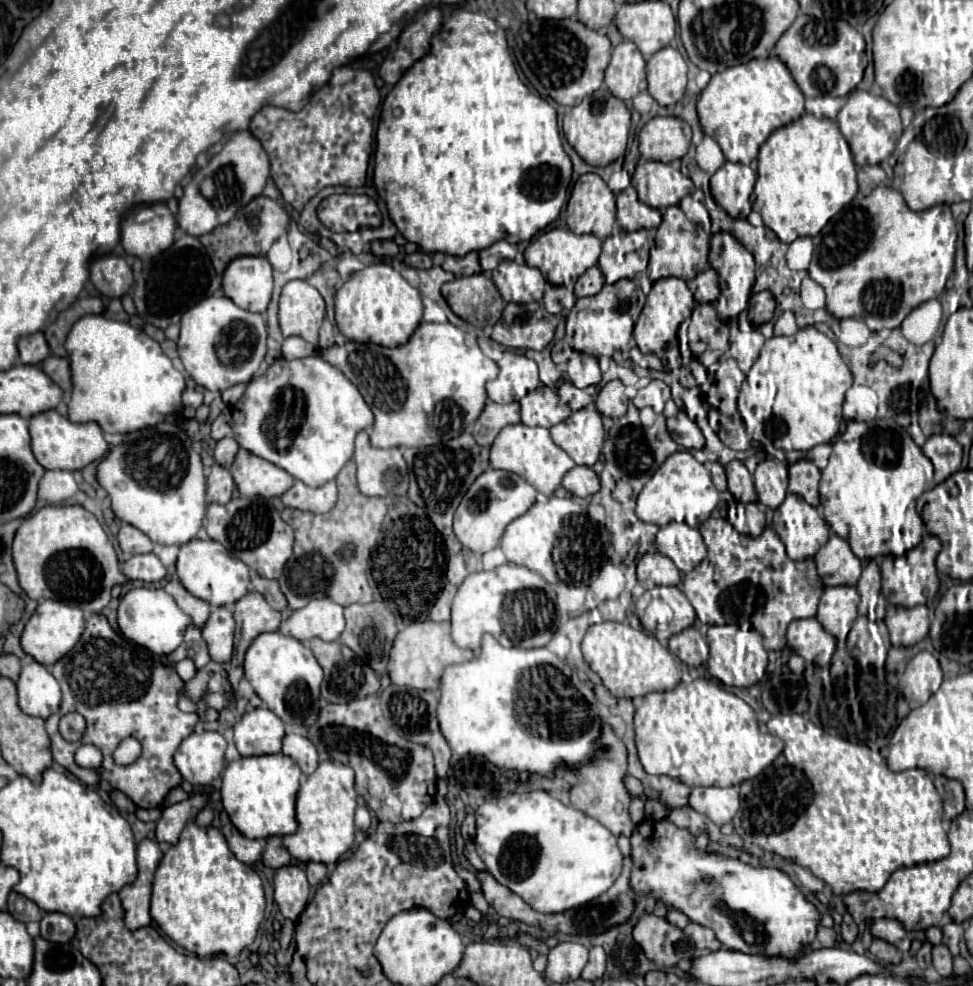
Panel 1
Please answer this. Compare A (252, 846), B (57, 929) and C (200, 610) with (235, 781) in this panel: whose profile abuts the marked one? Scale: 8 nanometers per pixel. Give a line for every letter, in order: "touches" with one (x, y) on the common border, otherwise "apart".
A: touches (238, 829)
B: apart
C: apart

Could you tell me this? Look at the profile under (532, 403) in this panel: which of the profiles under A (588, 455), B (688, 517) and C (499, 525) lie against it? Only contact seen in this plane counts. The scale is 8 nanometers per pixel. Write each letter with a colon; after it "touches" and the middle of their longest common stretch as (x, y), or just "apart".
A: touches (561, 421)
B: apart
C: apart

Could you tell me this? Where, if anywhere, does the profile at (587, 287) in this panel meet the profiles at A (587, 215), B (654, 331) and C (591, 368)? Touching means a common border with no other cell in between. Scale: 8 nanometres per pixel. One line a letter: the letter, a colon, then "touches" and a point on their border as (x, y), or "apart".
A: apart
B: apart
C: apart

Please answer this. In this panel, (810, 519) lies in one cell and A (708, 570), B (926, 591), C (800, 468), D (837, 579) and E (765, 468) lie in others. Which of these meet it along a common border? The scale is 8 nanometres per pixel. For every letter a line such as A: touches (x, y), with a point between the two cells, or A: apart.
A: touches (785, 549)
B: touches (827, 524)
C: touches (801, 498)
D: touches (823, 545)
E: touches (782, 502)

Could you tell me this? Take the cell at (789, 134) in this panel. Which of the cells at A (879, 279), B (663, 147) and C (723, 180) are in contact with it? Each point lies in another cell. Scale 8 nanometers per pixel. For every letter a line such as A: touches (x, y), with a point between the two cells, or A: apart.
A: touches (834, 215)
B: apart
C: touches (755, 179)

